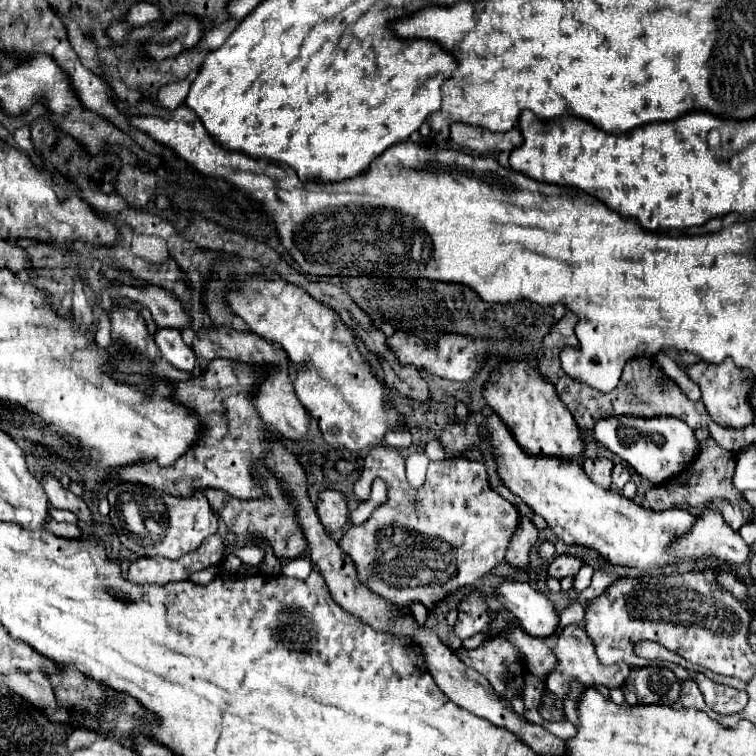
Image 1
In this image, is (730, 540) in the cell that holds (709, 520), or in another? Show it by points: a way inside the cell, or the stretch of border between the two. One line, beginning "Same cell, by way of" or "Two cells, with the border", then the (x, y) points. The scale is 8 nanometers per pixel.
Same cell, by way of (715, 536)

